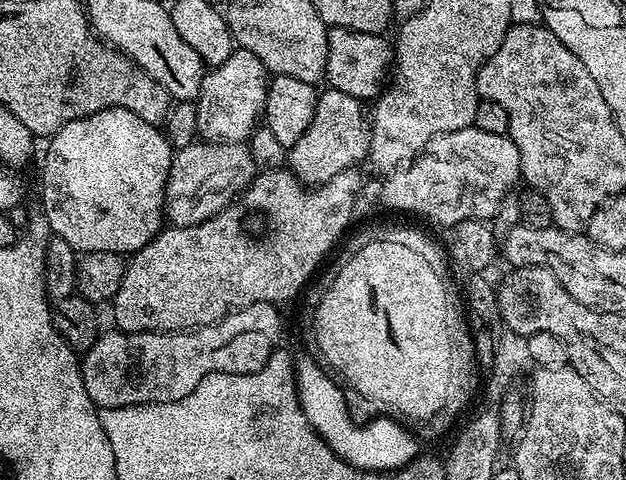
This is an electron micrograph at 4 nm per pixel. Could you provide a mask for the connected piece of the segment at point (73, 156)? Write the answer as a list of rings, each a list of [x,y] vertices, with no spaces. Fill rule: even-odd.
[[[111,107],[70,121],[58,134],[51,136],[49,143],[52,144],[44,155],[42,212],[55,238],[64,239],[78,253],[135,253],[160,234],[166,219],[164,190],[168,187],[168,174],[174,169],[174,148],[157,124],[148,123],[121,107]]]

